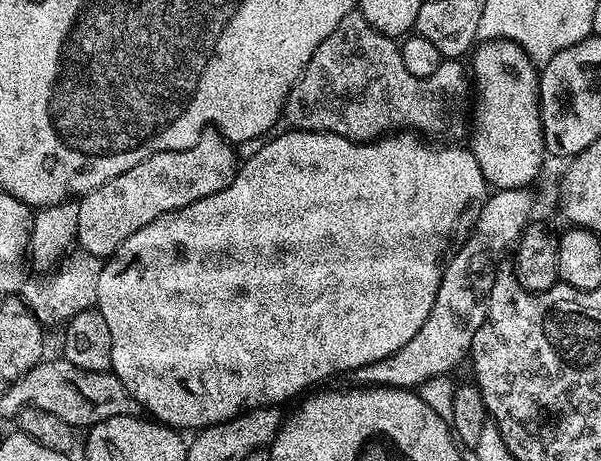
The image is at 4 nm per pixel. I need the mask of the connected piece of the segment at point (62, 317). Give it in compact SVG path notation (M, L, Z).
M81 250L71 251L58 260L53 270L39 275L39 280L27 279L20 293L21 299L25 300L39 324L65 326L74 316L97 305L102 266L99 257Z

